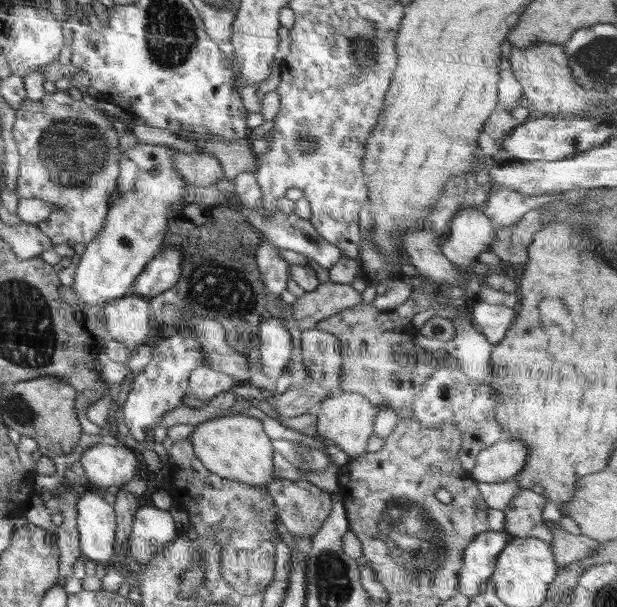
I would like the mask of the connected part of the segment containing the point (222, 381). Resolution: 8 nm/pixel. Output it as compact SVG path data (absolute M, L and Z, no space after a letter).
M207 364L195 367L188 377L189 392L195 393L205 403L221 392L229 392L234 385L237 383L233 377L215 371Z

